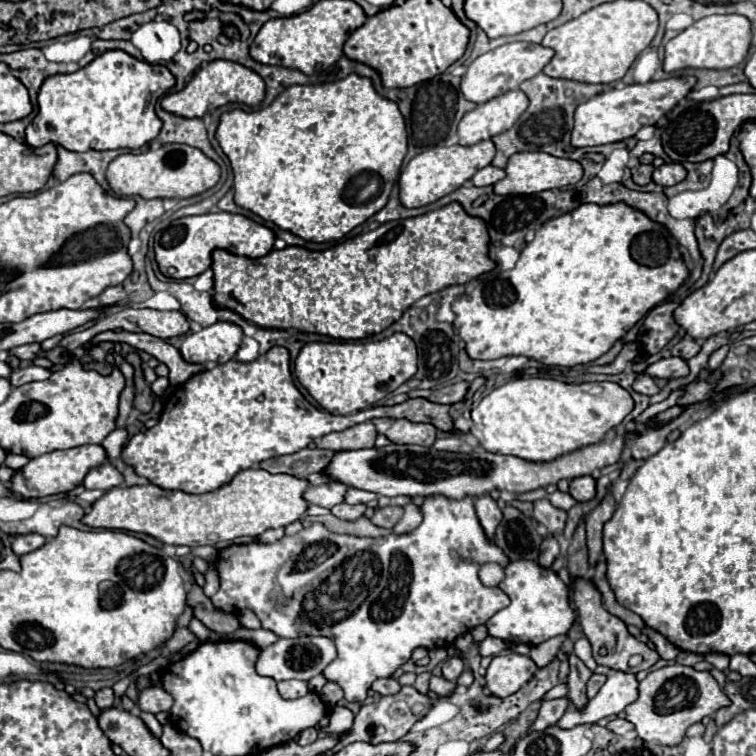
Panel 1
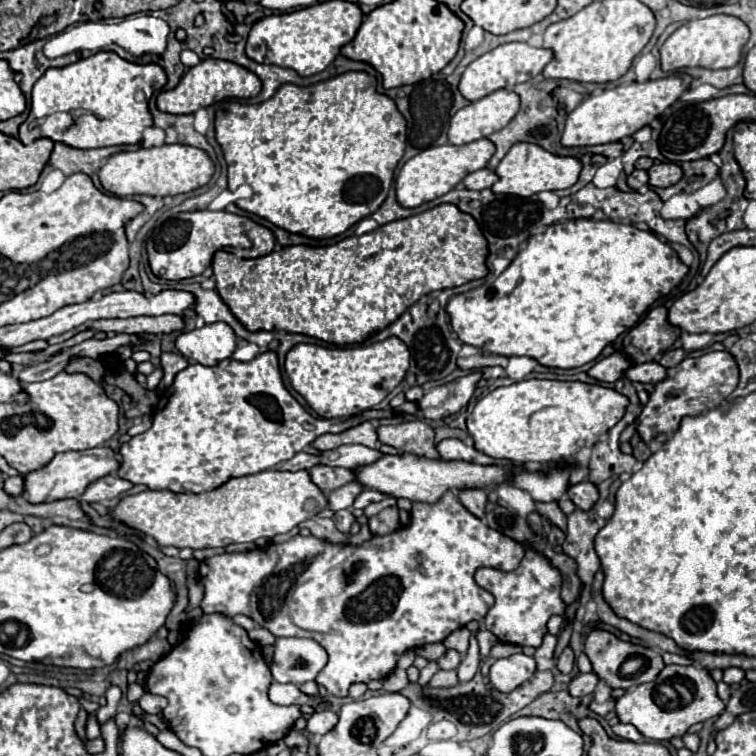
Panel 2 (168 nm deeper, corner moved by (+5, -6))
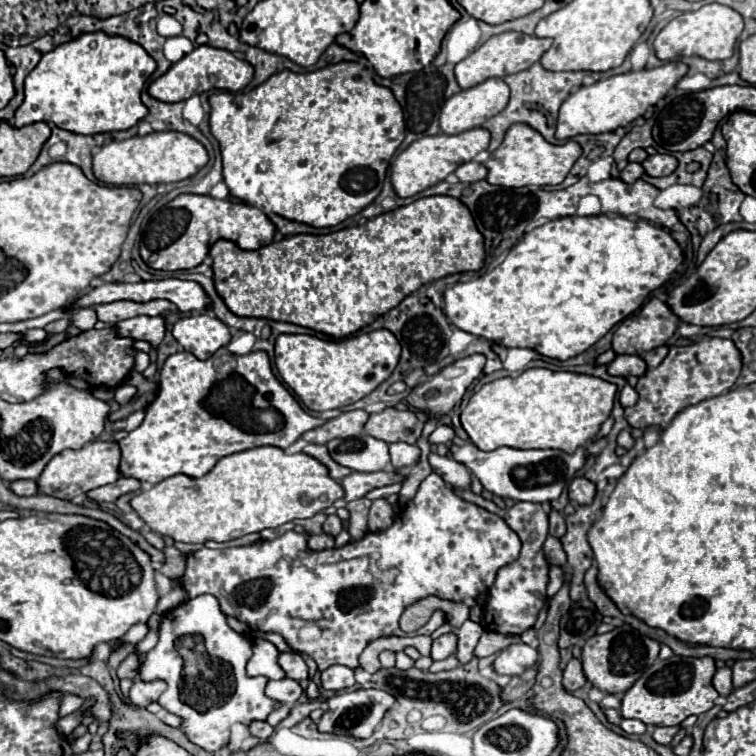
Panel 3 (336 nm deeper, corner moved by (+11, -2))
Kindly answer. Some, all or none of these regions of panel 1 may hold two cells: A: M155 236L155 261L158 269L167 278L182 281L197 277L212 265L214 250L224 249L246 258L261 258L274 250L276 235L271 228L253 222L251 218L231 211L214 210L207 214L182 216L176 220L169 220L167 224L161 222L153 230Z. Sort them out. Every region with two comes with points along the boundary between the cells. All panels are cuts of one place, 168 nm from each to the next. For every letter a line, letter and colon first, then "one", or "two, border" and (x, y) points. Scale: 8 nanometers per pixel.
A: one

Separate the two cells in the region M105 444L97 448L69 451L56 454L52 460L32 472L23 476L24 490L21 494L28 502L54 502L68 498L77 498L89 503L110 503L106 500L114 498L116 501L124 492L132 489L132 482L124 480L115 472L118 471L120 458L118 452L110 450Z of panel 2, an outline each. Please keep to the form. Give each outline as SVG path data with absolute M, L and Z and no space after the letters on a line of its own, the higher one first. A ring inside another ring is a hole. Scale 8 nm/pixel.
M105 444L97 446L97 448L89 448L86 450L69 451L56 454L52 460L32 472L23 476L24 490L21 494L28 502L54 502L54 500L62 500L68 498L81 499L86 487L90 483L115 474L118 471L120 458L118 452L110 450L110 445Z
M118 475L103 476L103 478L90 483L86 487L80 501L110 503L106 500L110 500L110 498L114 498L113 501L118 500L119 497L124 495L124 492L132 489L132 486L132 482L120 478Z

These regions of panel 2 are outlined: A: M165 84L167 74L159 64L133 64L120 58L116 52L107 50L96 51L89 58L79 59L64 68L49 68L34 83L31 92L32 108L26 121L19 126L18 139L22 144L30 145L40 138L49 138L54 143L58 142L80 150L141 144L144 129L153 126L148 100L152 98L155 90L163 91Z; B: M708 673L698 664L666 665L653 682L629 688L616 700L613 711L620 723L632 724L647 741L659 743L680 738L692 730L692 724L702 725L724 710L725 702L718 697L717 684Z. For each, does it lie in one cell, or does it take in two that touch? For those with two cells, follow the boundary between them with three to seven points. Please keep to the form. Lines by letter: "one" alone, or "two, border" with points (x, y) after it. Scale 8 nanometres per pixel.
A: one
B: one

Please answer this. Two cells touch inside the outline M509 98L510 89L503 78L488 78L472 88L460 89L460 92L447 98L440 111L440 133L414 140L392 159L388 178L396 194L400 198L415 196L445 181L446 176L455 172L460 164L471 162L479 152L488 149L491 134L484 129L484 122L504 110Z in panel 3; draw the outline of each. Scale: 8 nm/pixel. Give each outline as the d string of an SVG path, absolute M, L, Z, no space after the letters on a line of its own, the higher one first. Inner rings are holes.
M488 78L472 88L460 89L441 107L440 130L453 135L483 127L488 118L504 110L509 98L510 89L503 78Z
M484 127L471 128L460 134L439 134L420 137L414 140L406 149L395 155L391 161L388 178L400 198L410 198L423 192L430 186L445 181L448 174L455 172L460 164L471 162L479 152L489 148L491 134Z

